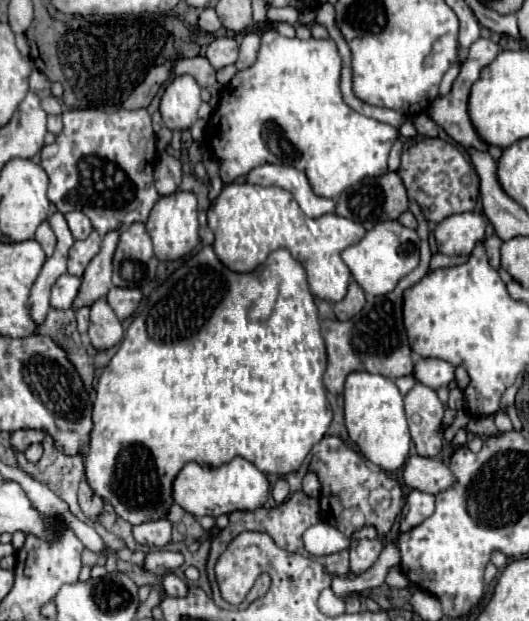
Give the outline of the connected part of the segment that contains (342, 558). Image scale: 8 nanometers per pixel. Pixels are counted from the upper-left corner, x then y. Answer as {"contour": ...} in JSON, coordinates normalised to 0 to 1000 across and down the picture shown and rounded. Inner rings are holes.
{"contour":[[[658,886],[624,892],[624,895],[605,895],[597,902],[609,905],[609,911],[616,911],[616,918],[631,928],[654,928],[662,921],[662,915],[658,915]]]}

